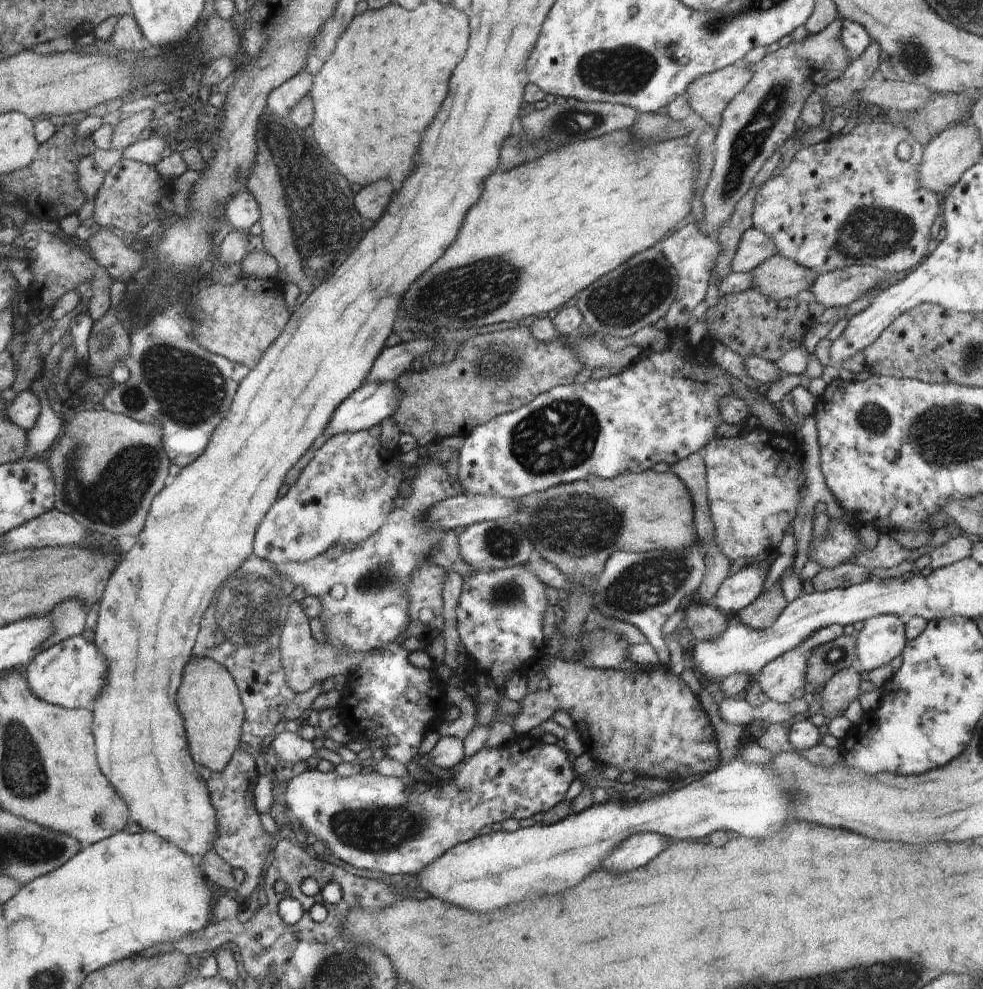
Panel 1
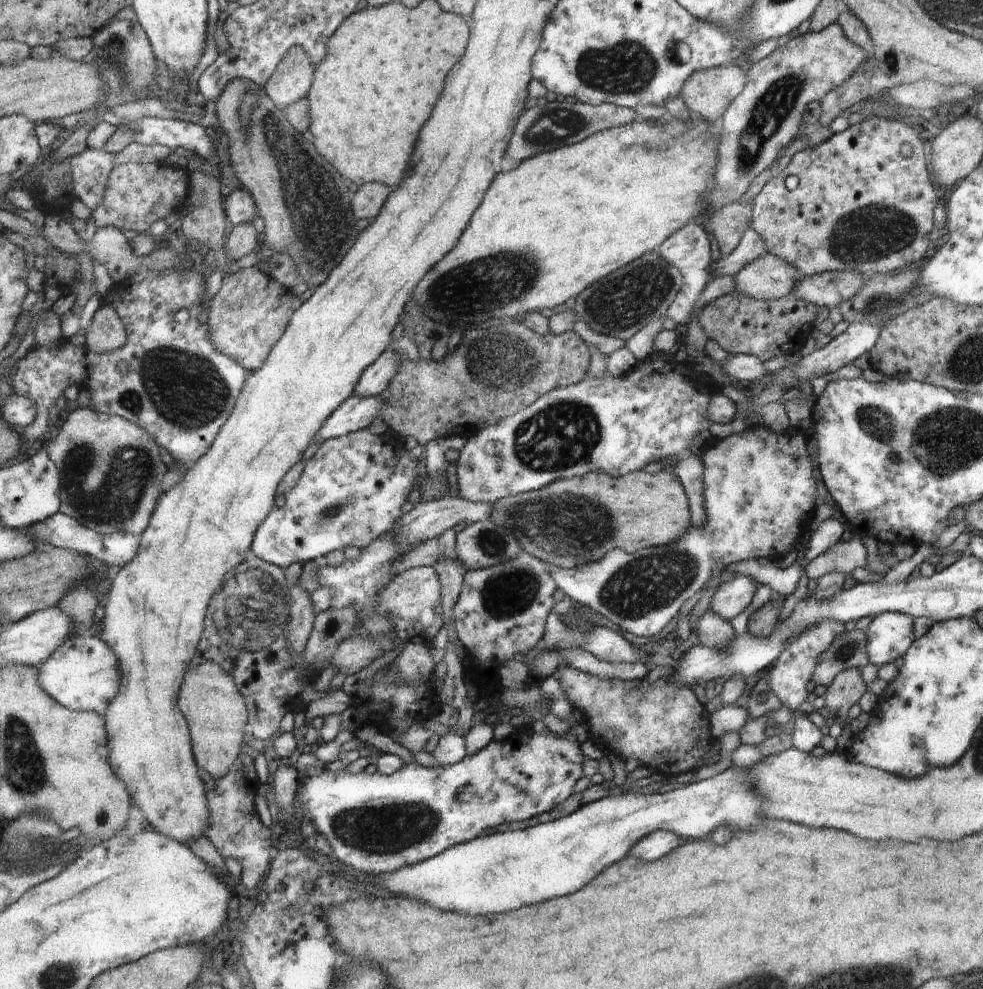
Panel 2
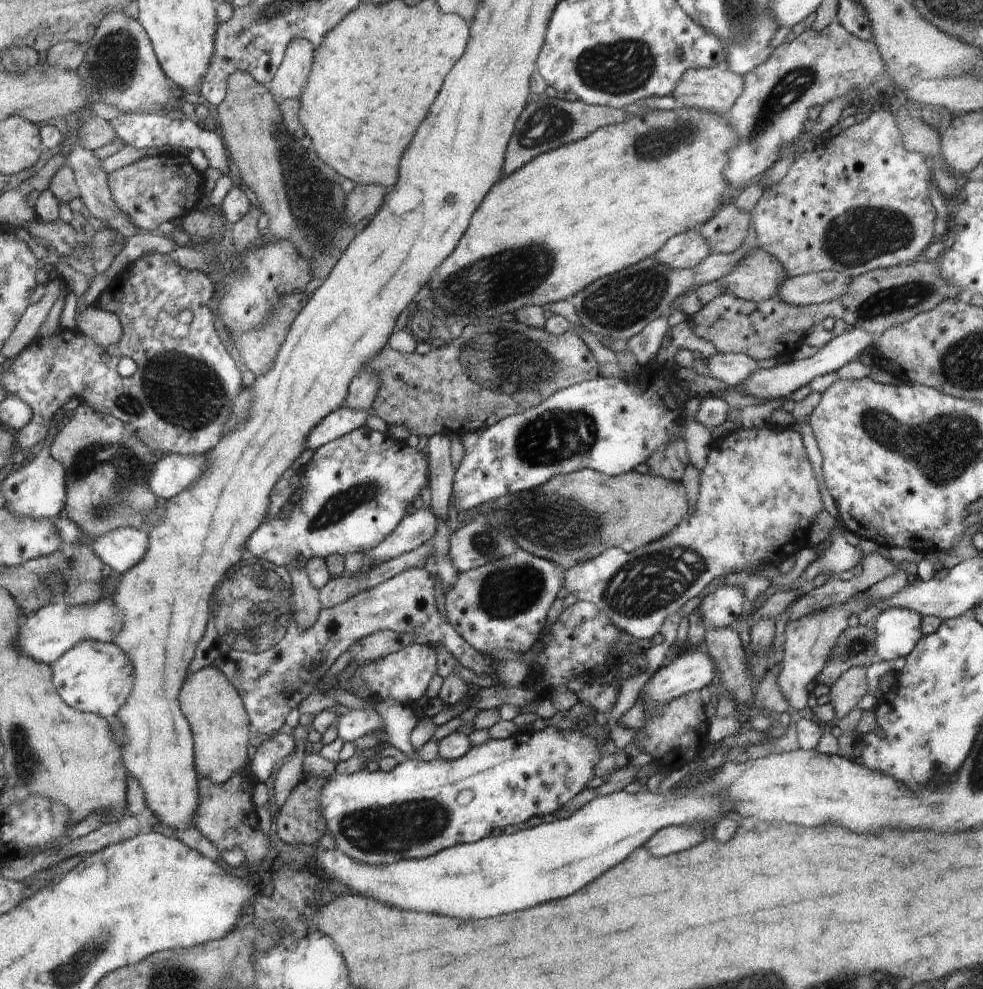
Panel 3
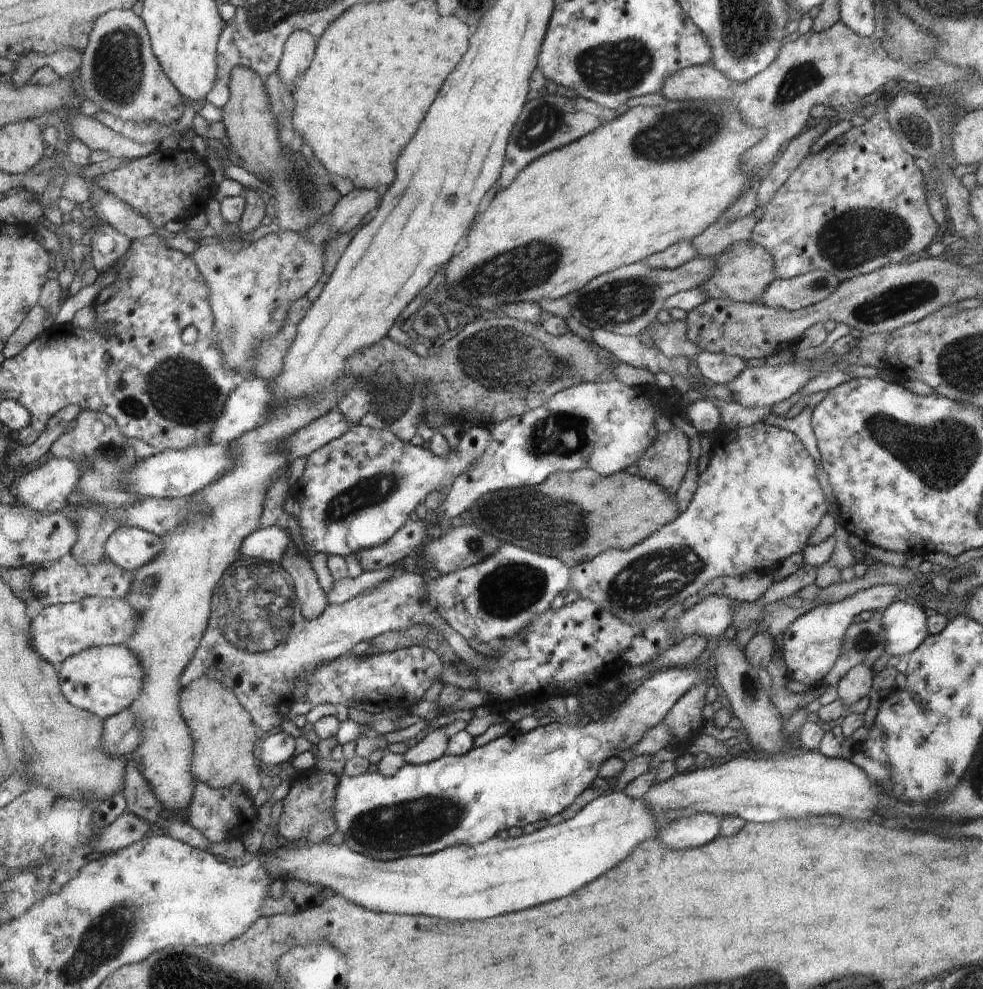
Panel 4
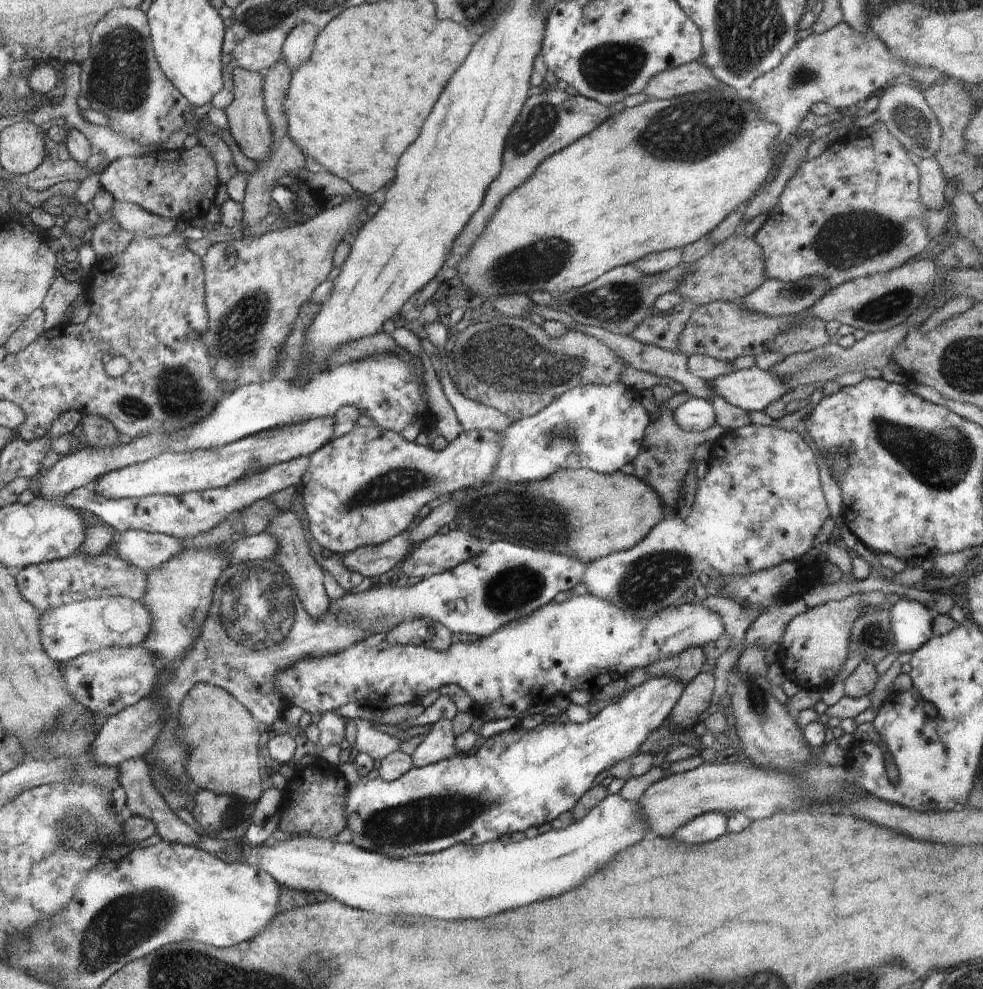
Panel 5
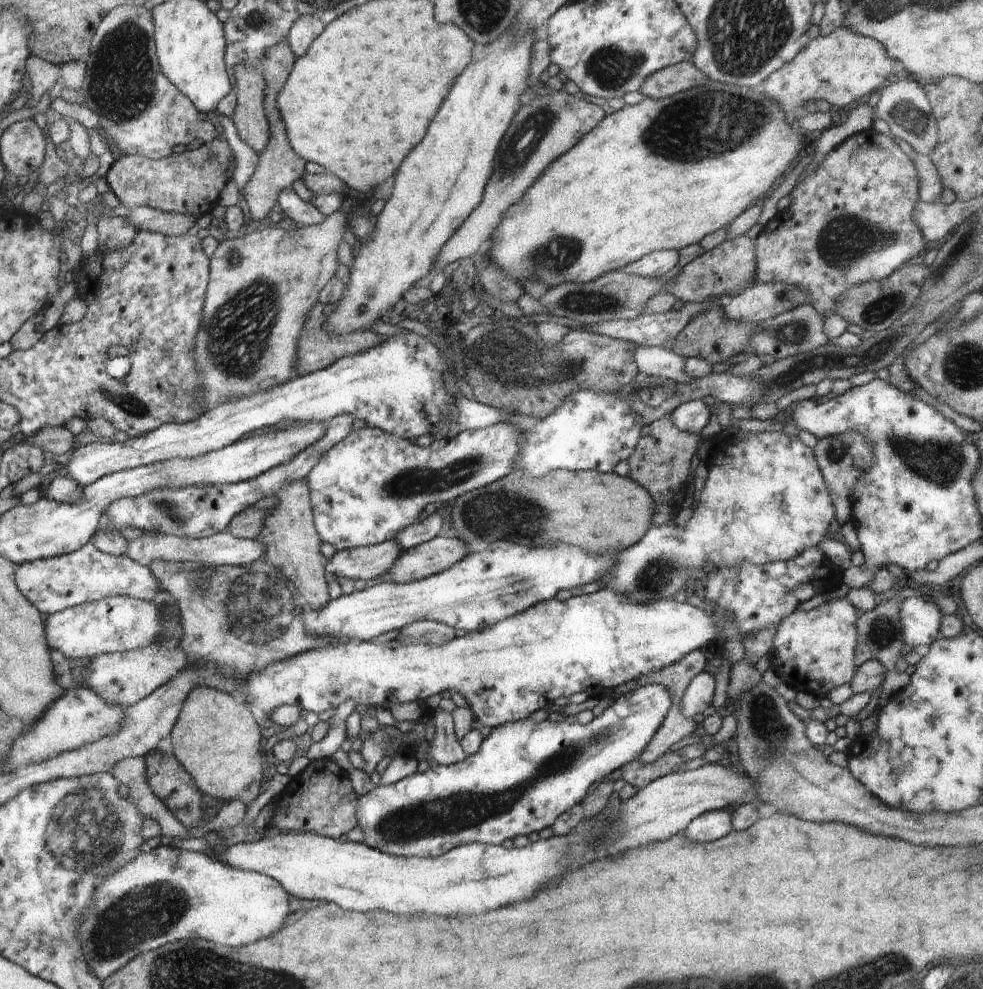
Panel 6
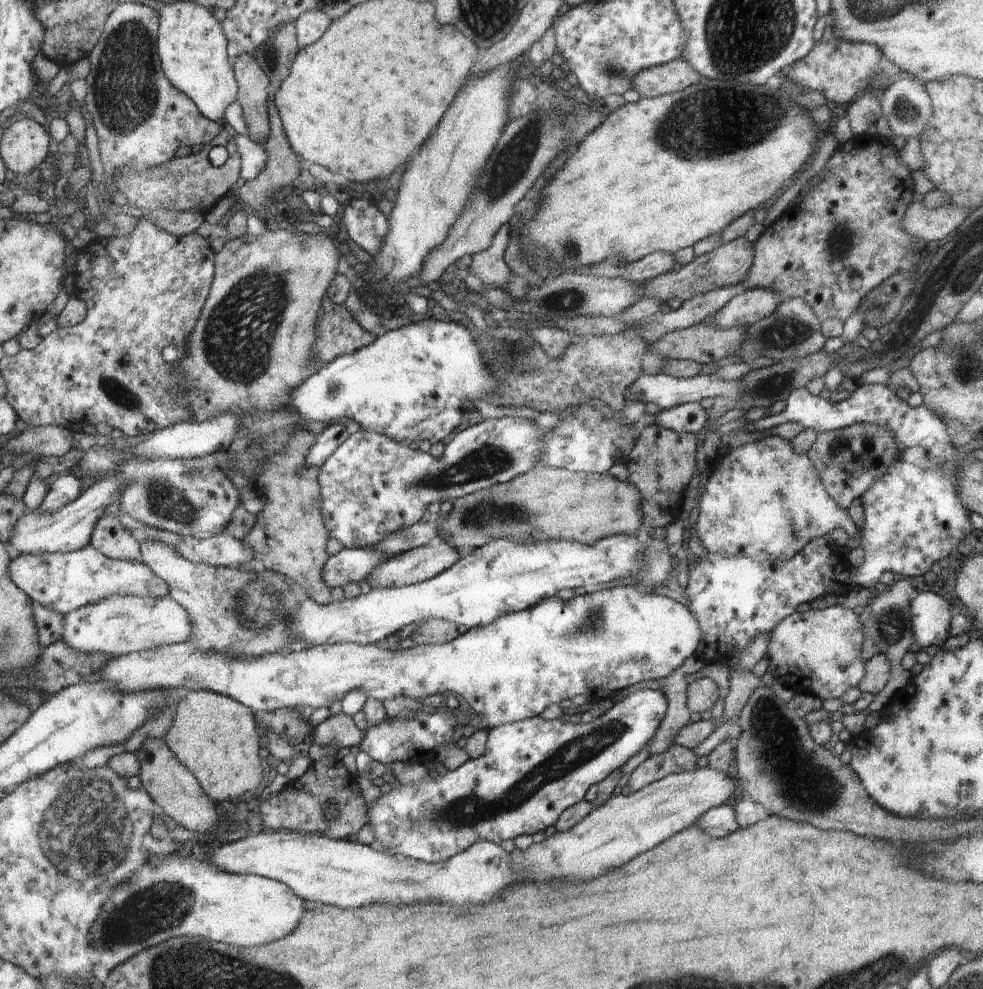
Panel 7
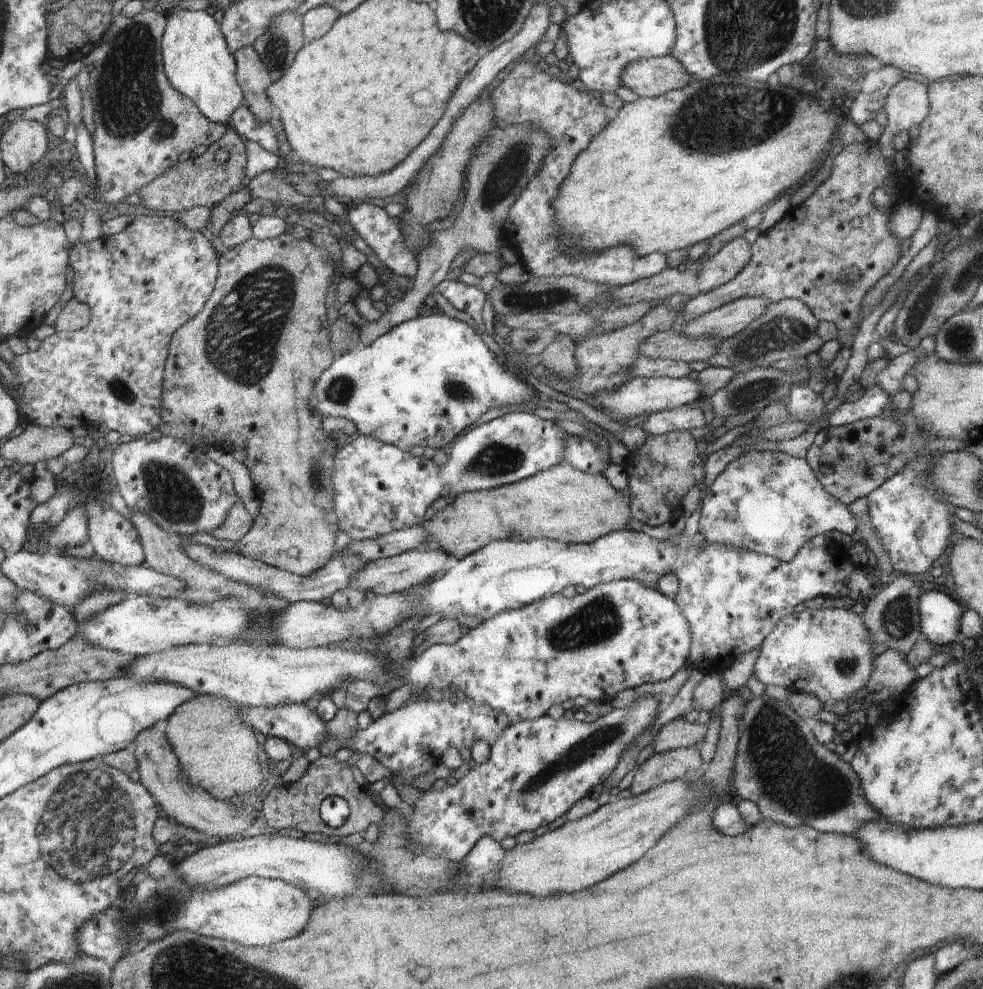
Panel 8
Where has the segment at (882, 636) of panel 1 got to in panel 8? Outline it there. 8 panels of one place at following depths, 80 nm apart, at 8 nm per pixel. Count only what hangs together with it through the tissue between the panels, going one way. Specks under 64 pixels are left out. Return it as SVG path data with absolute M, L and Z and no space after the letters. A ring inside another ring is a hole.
M922 591L919 600L922 636L932 644L952 644L960 635L962 610L941 591Z

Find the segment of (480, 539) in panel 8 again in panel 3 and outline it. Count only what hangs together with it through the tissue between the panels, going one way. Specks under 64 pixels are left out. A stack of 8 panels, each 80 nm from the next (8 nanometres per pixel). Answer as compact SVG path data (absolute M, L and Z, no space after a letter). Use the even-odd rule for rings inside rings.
M580 470L576 474L552 478L552 482L546 482L544 486L520 492L520 494L508 494L492 502L478 507L477 517L485 524L498 528L502 534L510 536L516 547L528 553L550 560L562 568L572 568L575 565L592 561L599 557L600 552L606 548L622 548L622 550L636 550L636 546L644 546L652 540L668 536L670 530L683 522L690 512L684 488L678 482L672 482L662 476L654 474L639 474L630 471L608 478L594 470Z

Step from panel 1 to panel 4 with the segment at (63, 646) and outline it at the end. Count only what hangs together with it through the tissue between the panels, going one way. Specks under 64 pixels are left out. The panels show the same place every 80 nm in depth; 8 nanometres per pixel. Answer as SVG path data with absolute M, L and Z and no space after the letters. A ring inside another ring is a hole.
M124 645L94 646L80 654L74 654L60 666L60 682L66 698L82 708L94 712L100 719L106 720L128 709L143 691L143 679L146 671L142 660Z

